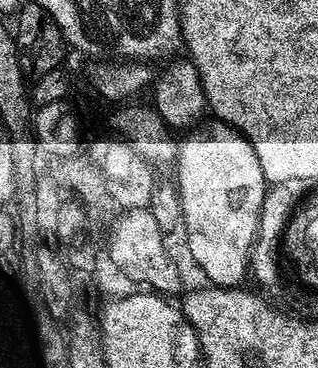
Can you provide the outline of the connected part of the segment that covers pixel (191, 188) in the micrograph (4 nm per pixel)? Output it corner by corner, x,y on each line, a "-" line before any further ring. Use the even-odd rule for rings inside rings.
226,133
226,134
230,134
230,135
214,135
211,137
211,139
186,139
185,140
183,138
181,140
181,142
179,142
179,144
178,144
178,158
176,160
176,168
178,167
178,203
180,206
182,206
182,223
184,226
186,226
186,243
185,243
185,239
184,239
185,250
186,250
186,247
188,250
190,250
190,255
192,258
194,258
195,265
198,266
199,269
202,270
204,274
206,274
205,282
207,284
213,285
215,287
241,288
243,286
243,284
245,284
242,282
244,282
245,279
246,279
246,281
248,279
248,268
250,266
250,250
252,249
252,247
255,243
255,239
257,237
258,218
260,217
261,202
265,197
265,193
267,191
268,184
267,184
266,178
264,177
264,173
260,169
260,163
258,161
258,158
256,157
256,153
252,149
250,143
247,142
246,139
242,138
242,136
237,134
237,133

